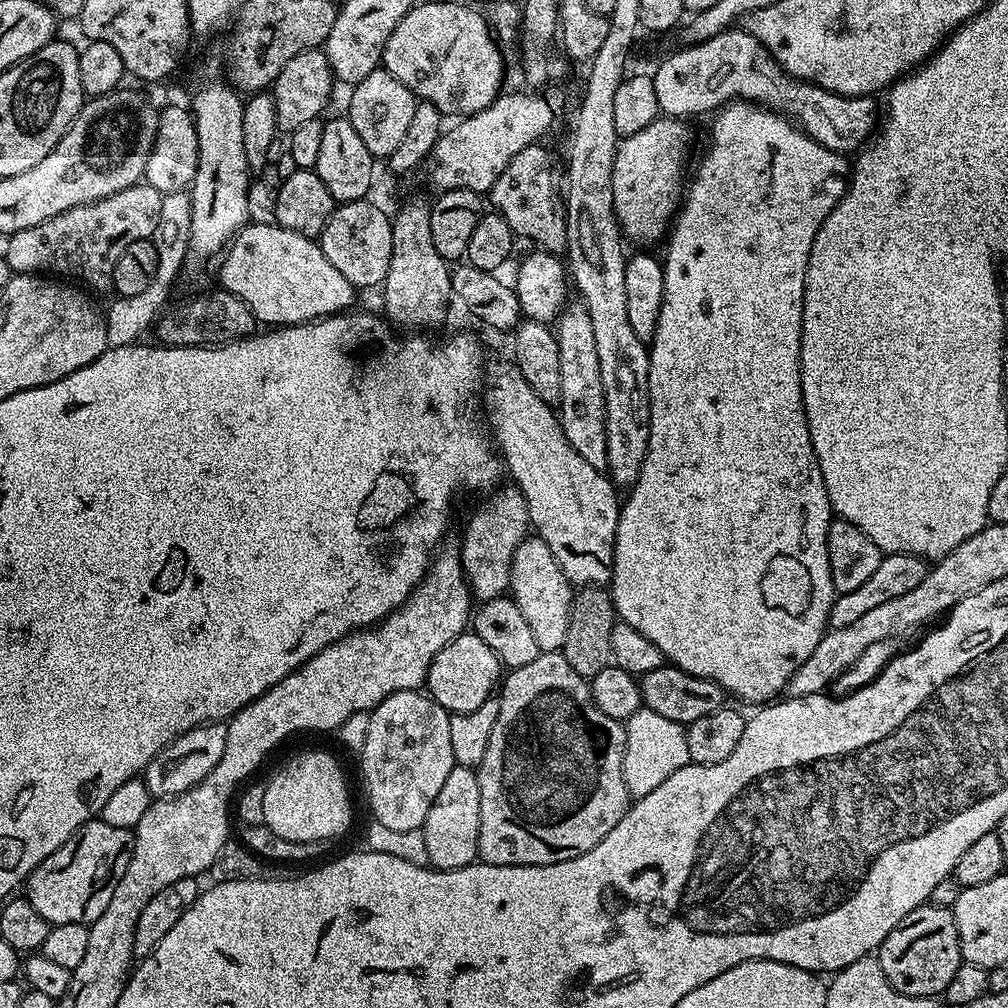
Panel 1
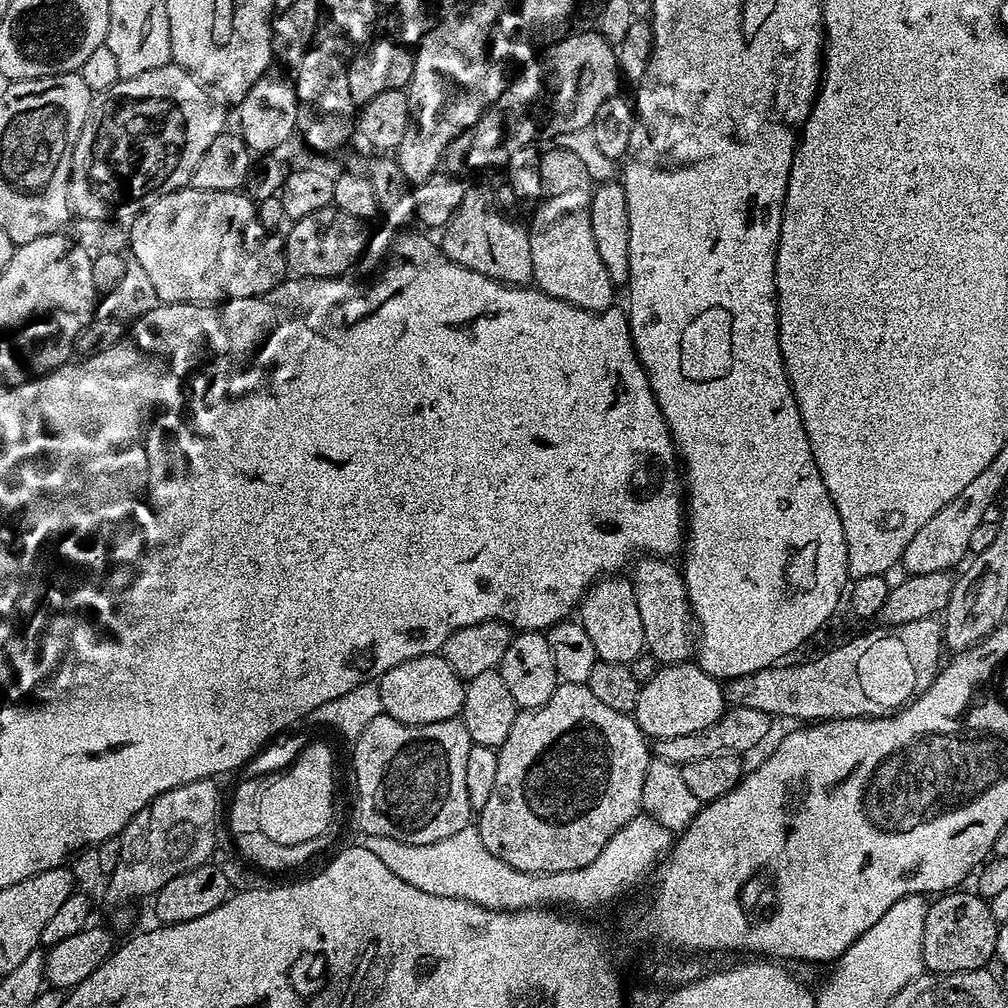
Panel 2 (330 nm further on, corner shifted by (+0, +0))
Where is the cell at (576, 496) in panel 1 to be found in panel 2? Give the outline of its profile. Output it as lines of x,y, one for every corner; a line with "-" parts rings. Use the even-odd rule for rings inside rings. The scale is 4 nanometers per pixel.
609,574
596,581
584,594
578,605
578,622
590,634
597,657
606,663
635,665
640,652
645,651
642,618
638,615
638,602
634,602
631,579
620,574

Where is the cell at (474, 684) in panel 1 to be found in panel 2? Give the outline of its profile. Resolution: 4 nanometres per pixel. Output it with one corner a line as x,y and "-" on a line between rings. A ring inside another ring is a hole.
443,655
419,656
402,662
379,677
383,715
403,724
429,724
457,719
464,710
465,681
446,662

